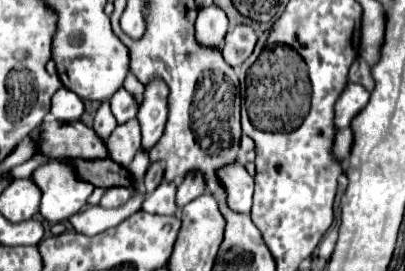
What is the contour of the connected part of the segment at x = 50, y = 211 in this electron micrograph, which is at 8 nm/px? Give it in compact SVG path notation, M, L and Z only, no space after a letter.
M56 159L38 167L32 179L42 189L40 213L52 223L66 221L84 209L90 193L94 191L94 185L78 179L76 169L70 163Z

